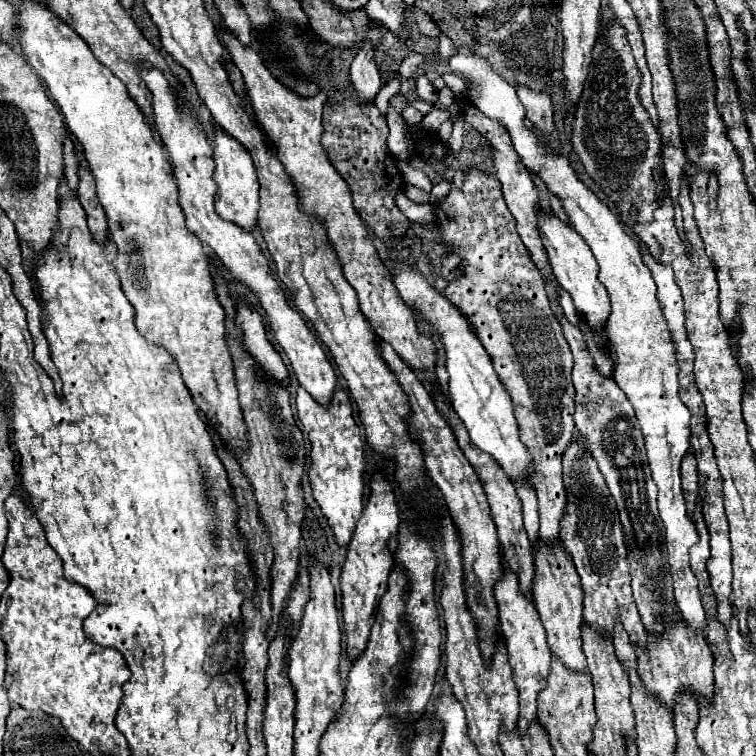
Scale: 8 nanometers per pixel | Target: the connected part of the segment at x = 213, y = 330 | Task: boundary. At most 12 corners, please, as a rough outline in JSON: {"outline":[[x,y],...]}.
{"outline":[[39,1],[23,57],[81,143],[137,329],[247,439],[225,311],[125,85]]}

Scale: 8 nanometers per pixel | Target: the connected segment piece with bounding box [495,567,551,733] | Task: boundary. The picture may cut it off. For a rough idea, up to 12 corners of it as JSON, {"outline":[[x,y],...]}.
{"outline":[[505,567],[499,627],[519,691],[519,733],[537,719],[551,651],[535,605]]}

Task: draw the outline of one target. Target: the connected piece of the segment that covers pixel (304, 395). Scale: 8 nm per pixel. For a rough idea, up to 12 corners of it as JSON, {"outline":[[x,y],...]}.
{"outline":[[301,385],[309,481],[339,545],[363,511],[363,443],[347,393]]}

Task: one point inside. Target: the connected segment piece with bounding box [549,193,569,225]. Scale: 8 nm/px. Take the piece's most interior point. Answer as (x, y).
(556, 206)

